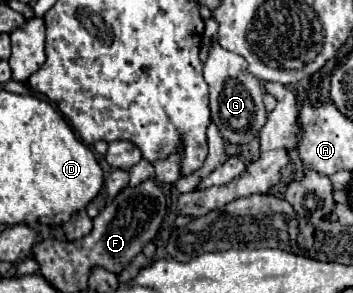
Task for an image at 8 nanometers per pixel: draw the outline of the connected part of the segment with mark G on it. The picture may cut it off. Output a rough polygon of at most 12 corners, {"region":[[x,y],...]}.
{"region":[[214,40],[204,62],[212,120],[236,146],[268,112],[262,82]]}

